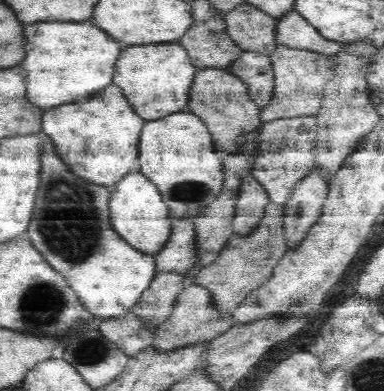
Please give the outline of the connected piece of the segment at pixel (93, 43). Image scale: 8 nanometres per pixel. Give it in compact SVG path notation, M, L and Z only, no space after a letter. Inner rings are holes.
M45 21L27 25L27 39L31 39L31 51L23 67L31 71L27 86L27 98L35 104L50 108L57 103L85 99L93 91L101 91L103 87L113 83L115 63L121 51L129 47L127 43L111 37L101 27L83 21Z

